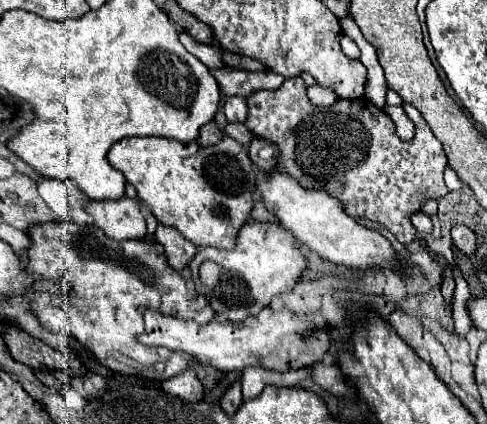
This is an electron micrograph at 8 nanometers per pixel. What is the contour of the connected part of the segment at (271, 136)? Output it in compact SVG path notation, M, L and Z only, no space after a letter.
M300 76L288 78L276 90L258 90L248 98L248 120L246 128L280 148L280 160L276 170L290 174L304 188L322 188L346 208L346 214L352 218L368 218L386 226L402 244L410 244L416 236L416 230L410 222L410 216L420 210L424 200L444 196L448 192L444 184L446 154L440 140L432 134L420 112L412 105L403 103L403 109L415 125L414 138L402 140L396 134L396 126L382 108L372 106L368 98L358 100L336 100L330 108L314 106L306 96L306 84Z

